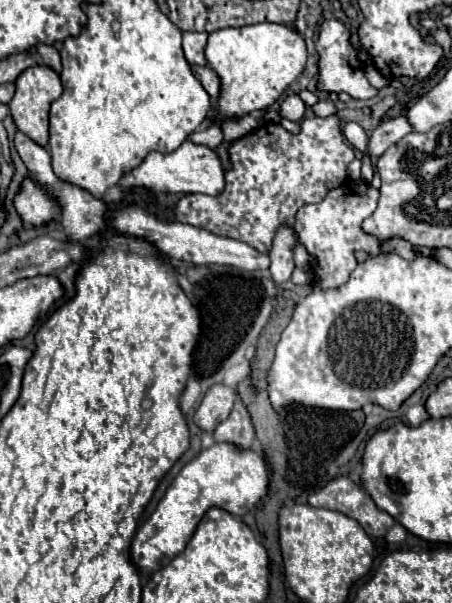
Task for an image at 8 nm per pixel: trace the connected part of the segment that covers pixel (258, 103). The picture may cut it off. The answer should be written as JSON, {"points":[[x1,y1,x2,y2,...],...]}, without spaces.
{"points":[[256,23,240,29,218,29,208,37,208,65,222,81,218,97,218,121,242,117,254,109,266,109,296,81,306,65,306,43,302,33,292,25]]}

